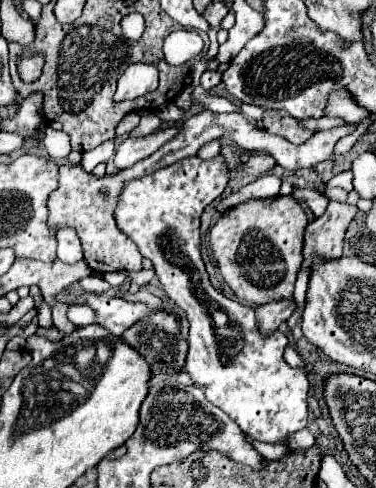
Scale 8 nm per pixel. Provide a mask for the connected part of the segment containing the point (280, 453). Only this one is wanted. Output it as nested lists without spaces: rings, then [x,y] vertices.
[[[247,436],[247,440],[255,446],[255,450],[267,458],[267,460],[281,460],[283,456],[287,456],[291,452],[291,448],[285,448],[285,446],[279,446],[279,444],[261,444],[261,442],[253,442],[253,438]]]

